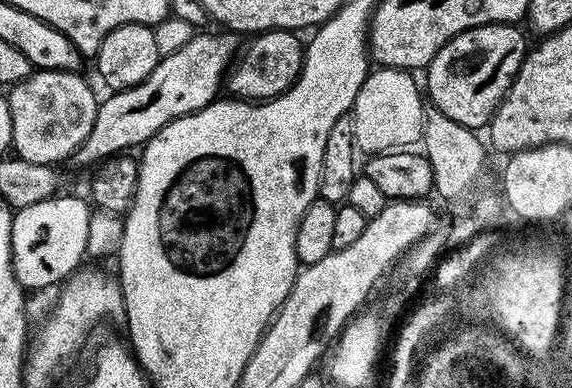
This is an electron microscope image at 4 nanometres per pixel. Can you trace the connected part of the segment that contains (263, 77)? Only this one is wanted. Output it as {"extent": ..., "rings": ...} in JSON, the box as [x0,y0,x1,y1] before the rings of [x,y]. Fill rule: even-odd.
{"extent":[226,29,305,103],"rings":[[[270,29],[253,36],[248,50],[239,54],[226,77],[226,89],[236,99],[259,103],[270,97],[278,97],[290,88],[304,65],[305,42],[299,41],[295,32],[287,29]],[[240,61],[240,62],[239,62]]]}

